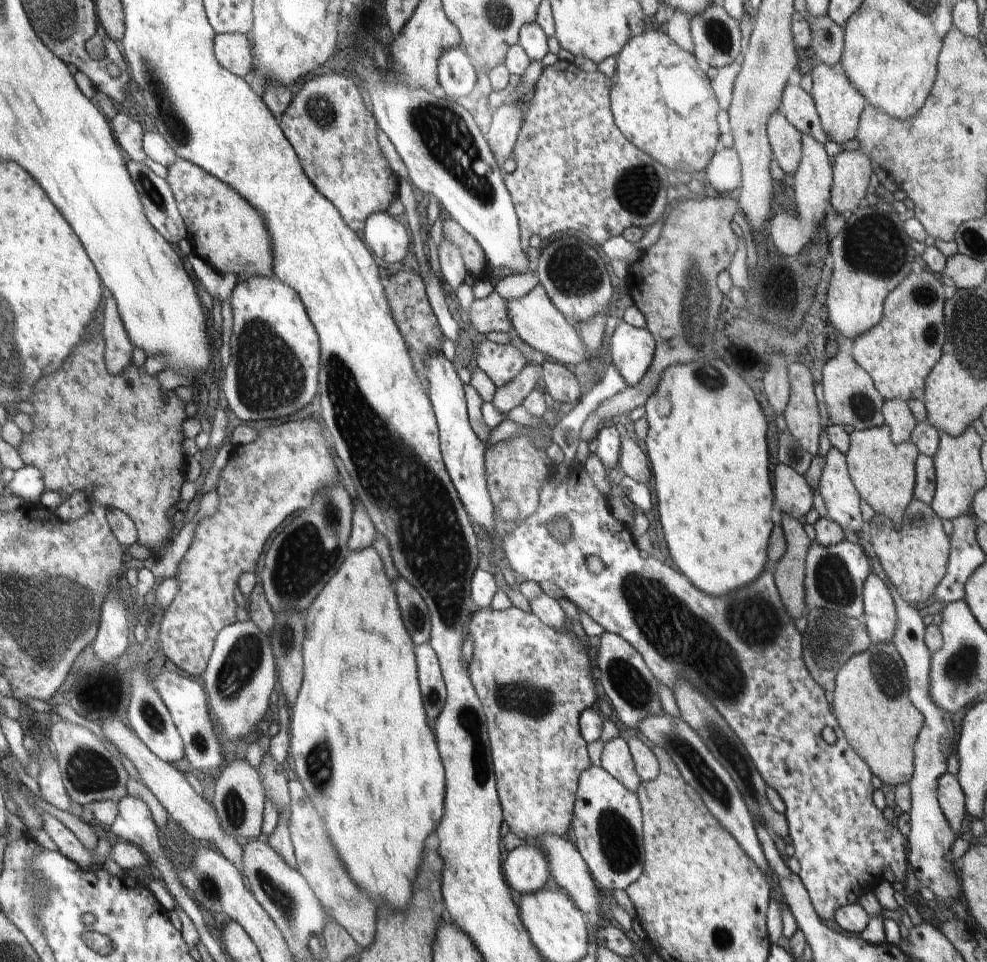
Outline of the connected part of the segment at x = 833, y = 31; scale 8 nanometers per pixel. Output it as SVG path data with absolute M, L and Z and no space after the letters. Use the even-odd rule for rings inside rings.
M827 16L809 20L809 26L811 26L811 52L815 54L815 58L827 66L839 64L845 46L843 30L837 24L833 24Z

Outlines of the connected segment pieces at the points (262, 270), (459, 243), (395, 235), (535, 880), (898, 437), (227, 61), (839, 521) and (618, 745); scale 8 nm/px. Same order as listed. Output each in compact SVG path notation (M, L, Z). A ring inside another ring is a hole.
M175 160L167 168L165 182L175 198L179 216L185 226L187 240L199 260L211 266L215 272L231 272L239 280L245 276L263 276L273 278L271 268L271 244L261 218L255 214L241 196L237 196L227 184L209 176L195 164L187 160Z
M443 216L443 238L457 248L457 252L463 258L463 266L465 270L475 278L475 280L483 280L483 278L491 278L485 274L485 256L481 246L449 216Z
M387 212L373 214L365 218L363 242L365 246L381 258L385 264L397 264L407 256L409 248L409 228L405 222L397 222Z
M529 840L507 852L501 874L505 876L505 884L509 886L509 890L517 892L519 896L541 890L549 880L547 860L543 852L537 850L537 844L531 844Z
M901 398L885 400L885 404L881 406L881 416L885 420L885 426L891 432L893 444L909 442L909 436L917 424L915 424L905 400L901 400Z
M217 34L213 42L213 56L217 64L237 78L245 78L253 68L253 48L249 36Z
M829 448L825 454L819 480L819 496L831 522L835 522L841 530L849 530L853 534L861 532L863 520L859 510L859 496L847 474L845 456L835 448Z
M615 736L601 746L601 768L633 794L641 784L635 774L633 760L629 756L629 748L621 736Z

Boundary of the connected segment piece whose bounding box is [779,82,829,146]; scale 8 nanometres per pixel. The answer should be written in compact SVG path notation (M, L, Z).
M797 82L789 84L783 90L781 96L781 108L779 112L785 116L785 120L799 132L799 134L807 134L813 140L817 140L821 146L825 146L829 142L829 138L825 136L825 132L821 130L817 112L815 112L815 104L811 100L811 94L805 94Z

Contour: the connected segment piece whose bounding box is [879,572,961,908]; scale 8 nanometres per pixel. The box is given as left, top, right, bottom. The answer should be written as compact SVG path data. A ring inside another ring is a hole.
M879 572L879 576L885 582L889 596L893 600L893 606L895 606L897 620L895 620L895 630L893 630L893 648L897 650L897 654L901 656L901 662L905 666L907 698L909 698L911 706L917 712L921 712L921 716L923 716L923 726L917 732L917 738L913 744L913 776L907 782L909 792L911 792L911 812L909 812L911 830L907 836L907 862L909 862L915 878L919 880L919 884L923 888L929 888L941 906L949 908L953 898L961 896L957 880L955 880L957 876L951 870L953 862L949 860L949 848L951 848L953 840L957 840L957 838L949 830L949 826L947 826L947 822L939 810L937 780L939 780L939 776L943 776L947 772L947 760L955 752L953 750L953 736L957 736L957 734L953 732L951 716L947 716L949 712L945 712L945 710L941 710L941 706L933 704L933 700L929 696L929 660L931 660L931 654L923 642L923 636L925 636L923 618L919 616L919 612L913 604L905 602L897 594L897 588L893 588L893 584L889 584L887 576L883 576L881 572Z

